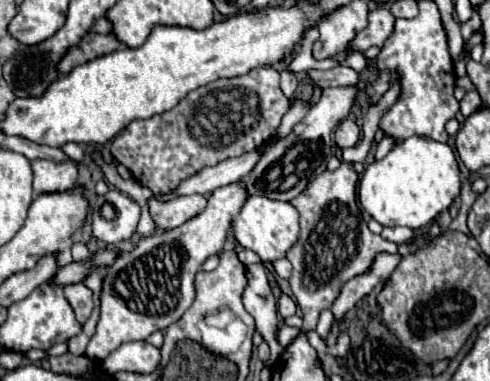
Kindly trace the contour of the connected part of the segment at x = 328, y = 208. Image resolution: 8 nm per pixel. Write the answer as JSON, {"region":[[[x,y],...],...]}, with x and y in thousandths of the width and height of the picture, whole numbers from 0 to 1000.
{"region":[[[816,218],[804,223],[747,291],[739,328],[739,365],[727,386],[706,391],[698,407],[698,433],[686,449],[661,449],[641,475],[629,480],[620,507],[600,517],[592,533],[612,559],[612,622],[604,643],[584,664],[584,680],[596,690],[592,759],[604,780],[604,795],[616,816],[620,853],[616,864],[641,864],[649,848],[649,827],[657,811],[669,811],[686,774],[694,769],[702,738],[743,717],[751,696],[759,696],[759,675],[776,659],[808,664],[808,638],[763,617],[743,585],[735,549],[727,538],[727,480],[731,454],[718,444],[718,428],[731,412],[751,412],[755,386],[763,375],[763,354],[776,333],[780,302],[816,260]]]}

